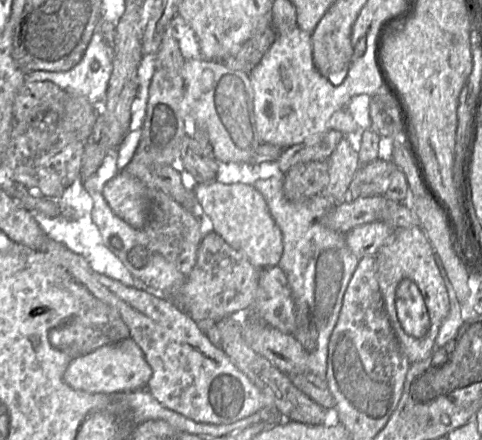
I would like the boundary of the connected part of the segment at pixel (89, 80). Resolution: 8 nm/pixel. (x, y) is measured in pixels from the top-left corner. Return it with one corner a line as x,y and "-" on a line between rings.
95,29
83,57
77,65
67,71
31,71
25,73
28,81
50,81
70,95
85,97
91,104
100,106
105,97
112,73
113,47
105,42
99,29

